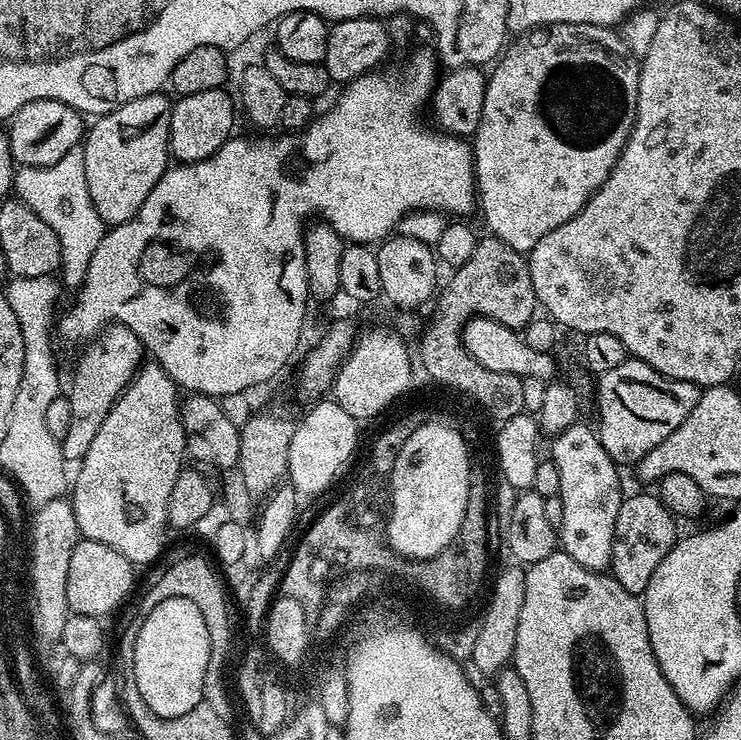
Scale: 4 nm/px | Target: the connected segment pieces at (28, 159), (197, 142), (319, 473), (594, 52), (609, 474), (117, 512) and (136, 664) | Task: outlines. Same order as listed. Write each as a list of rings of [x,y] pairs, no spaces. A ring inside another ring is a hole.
[[[39,100],[26,102],[22,110],[12,115],[7,128],[6,135],[13,161],[26,168],[45,168],[58,162],[58,158],[66,158],[66,154],[70,154],[70,150],[77,148],[83,141],[86,120],[77,108],[66,106],[66,102]]]
[[[224,88],[202,90],[202,94],[179,97],[173,103],[170,114],[168,151],[171,159],[182,164],[197,164],[210,158],[210,154],[217,152],[233,135],[232,127],[236,124],[236,112],[238,116],[233,93],[231,96]]]
[[[320,398],[304,417],[299,418],[290,441],[287,479],[301,497],[316,496],[336,480],[336,475],[356,452],[358,422],[334,398]]]
[[[547,24],[545,28],[531,28],[530,31],[517,35],[516,40],[507,45],[503,49],[502,55],[495,61],[494,67],[491,69],[490,75],[487,77],[488,85],[486,86],[486,98],[482,102],[482,118],[478,122],[478,130],[474,137],[474,143],[471,145],[472,154],[476,161],[476,190],[478,193],[478,212],[484,215],[484,224],[491,235],[506,242],[512,246],[514,250],[527,254],[531,252],[532,247],[538,242],[538,238],[546,238],[546,234],[550,234],[550,230],[558,230],[558,226],[562,226],[562,222],[570,222],[570,218],[574,218],[574,214],[578,214],[586,206],[586,202],[598,188],[603,186],[606,178],[612,169],[615,168],[618,158],[624,149],[624,143],[628,140],[628,135],[636,126],[636,103],[638,102],[638,78],[640,77],[640,64],[634,55],[628,43],[624,41],[623,35],[616,28],[603,28],[602,26],[590,26],[589,24]]]
[[[584,422],[572,424],[556,433],[551,441],[550,459],[558,466],[558,478],[562,481],[560,501],[562,522],[558,526],[558,544],[578,566],[586,566],[591,572],[605,571],[612,562],[614,522],[618,522],[618,506],[625,493],[620,492],[621,469],[606,454],[595,427],[587,428]]]
[[[155,362],[141,363],[132,383],[116,399],[102,426],[98,426],[98,434],[94,434],[90,450],[86,450],[83,460],[79,461],[80,473],[74,476],[70,488],[74,518],[81,537],[118,550],[118,554],[125,556],[133,566],[154,563],[164,548],[164,539],[170,533],[170,490],[174,490],[174,478],[178,478],[180,469],[185,467],[188,447],[188,435],[184,433],[180,417],[181,407],[181,389],[166,370]]]
[[[189,597],[166,598],[155,606],[142,622],[142,628],[134,642],[134,650],[130,653],[133,658],[132,676],[142,693],[144,705],[162,718],[175,720],[187,712],[197,711],[204,699],[204,679],[210,662],[210,652],[210,635],[207,634],[202,613],[194,602],[190,602]]]

